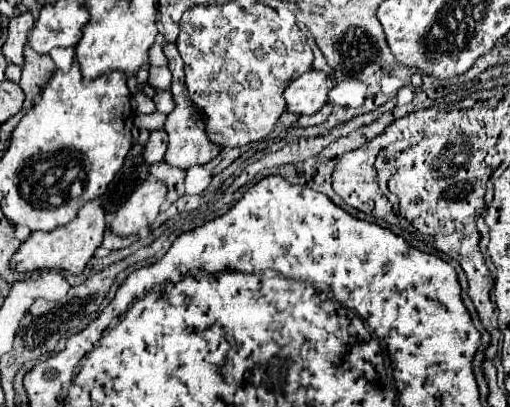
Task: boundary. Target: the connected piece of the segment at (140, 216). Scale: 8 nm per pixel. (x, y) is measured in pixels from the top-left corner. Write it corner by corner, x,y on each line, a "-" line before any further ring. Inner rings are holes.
148,177
116,211
116,217
110,223
110,231
120,237
128,237
136,235
144,227
150,227
158,217
164,199
166,185
154,177

